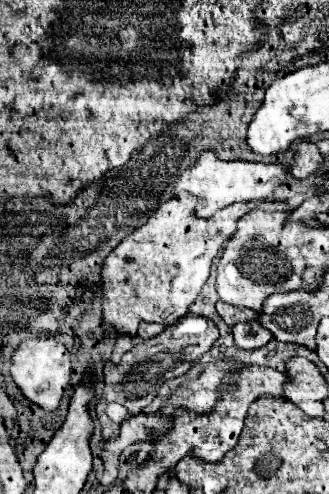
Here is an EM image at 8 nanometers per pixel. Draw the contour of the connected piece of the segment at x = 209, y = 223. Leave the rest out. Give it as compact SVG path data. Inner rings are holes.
M184 194L180 198L170 198L168 202L160 204L160 208L148 218L144 226L136 232L126 236L104 260L102 268L102 310L104 318L116 326L120 334L136 334L140 322L160 322L160 324L174 324L188 312L188 306L196 300L202 286L210 276L210 268L214 258L224 250L224 242L228 242L236 234L238 220L252 210L252 202L244 202L244 206L232 204L224 210L218 210L210 218L196 216L196 198L192 194Z

